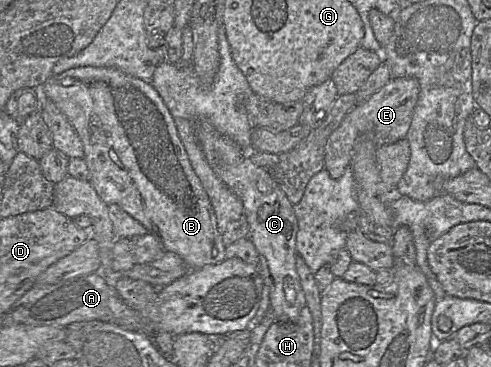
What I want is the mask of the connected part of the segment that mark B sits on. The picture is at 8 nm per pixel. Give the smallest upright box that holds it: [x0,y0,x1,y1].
[40,66,226,270]

